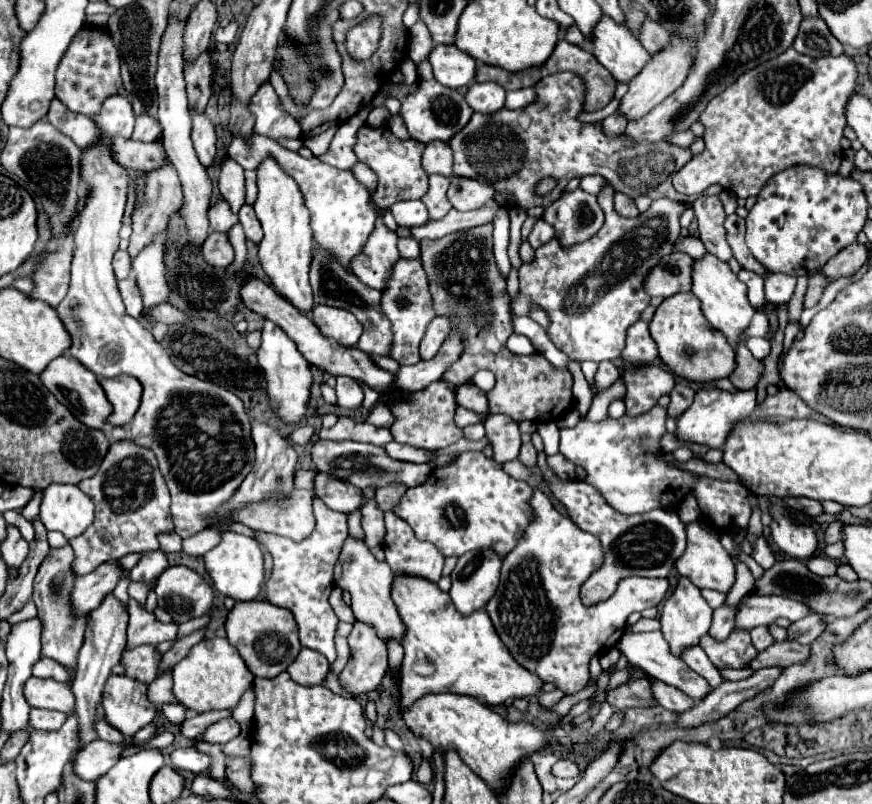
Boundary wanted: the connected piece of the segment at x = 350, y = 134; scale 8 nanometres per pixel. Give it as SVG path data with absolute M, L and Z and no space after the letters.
M363 108L355 116L351 116L349 120L341 122L335 138L331 140L331 146L329 146L331 152L327 152L327 154L323 154L319 158L323 162L335 166L335 168L345 168L345 170L349 170L353 164L357 164L357 156L353 152L353 144L355 144L357 130L365 124L367 116L369 116L369 108Z

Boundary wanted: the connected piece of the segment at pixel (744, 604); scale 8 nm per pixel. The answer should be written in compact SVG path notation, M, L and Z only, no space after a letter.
M747 594L737 604L735 630L751 630L755 626L773 624L777 618L787 618L791 622L807 616L807 608L785 596L759 596Z

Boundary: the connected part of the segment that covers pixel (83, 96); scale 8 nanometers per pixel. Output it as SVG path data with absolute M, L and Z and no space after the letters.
M81 28L81 32L71 42L57 68L55 96L69 110L77 110L81 114L93 116L95 112L99 112L103 100L111 94L117 94L119 88L121 88L119 54L113 46L109 32L91 32L91 28Z

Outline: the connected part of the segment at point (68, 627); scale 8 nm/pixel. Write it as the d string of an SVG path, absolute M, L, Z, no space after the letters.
M69 546L51 550L49 556L39 566L39 572L35 576L35 586L33 586L35 588L33 602L39 610L37 618L43 624L41 656L57 660L61 666L65 666L71 672L71 680L67 680L67 684L71 684L75 678L77 654L79 654L79 648L83 646L83 638L85 638L83 634L85 634L85 626L89 620L89 614L77 614L75 606L71 604L71 592L73 592L73 586L77 580L77 574L73 572L73 560L75 560L75 554Z

